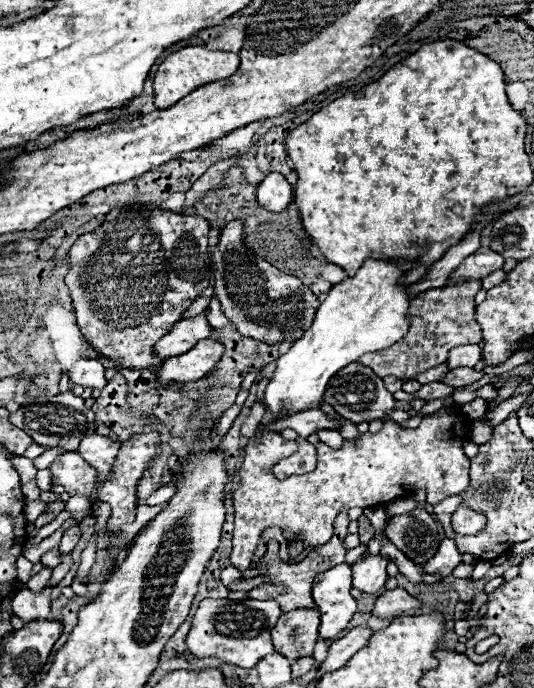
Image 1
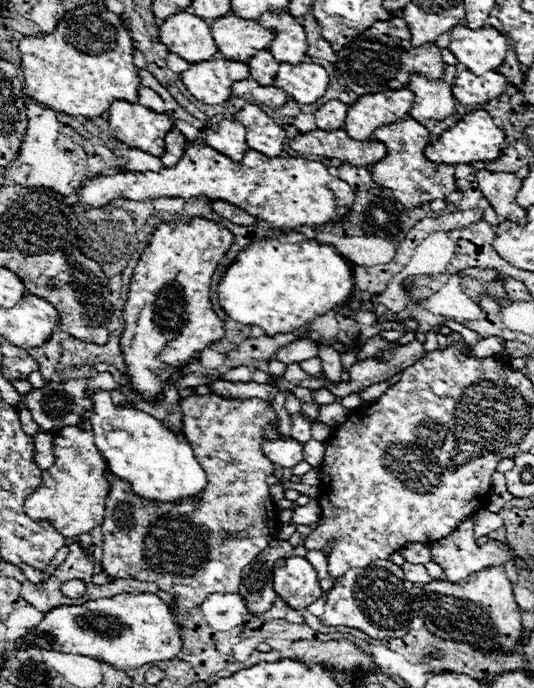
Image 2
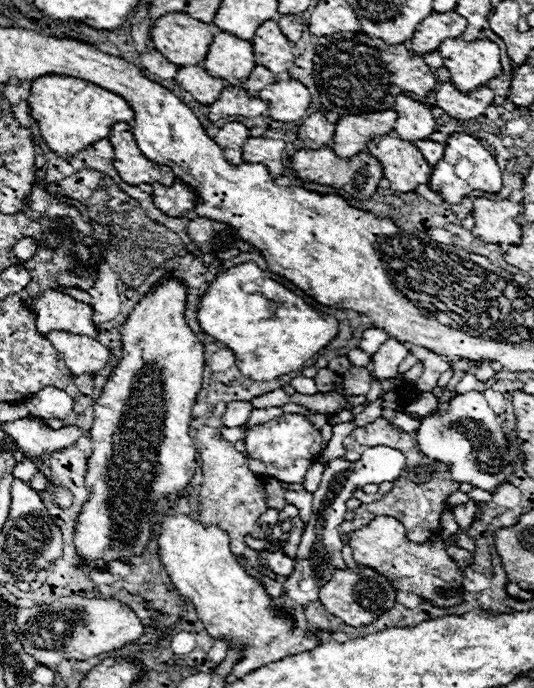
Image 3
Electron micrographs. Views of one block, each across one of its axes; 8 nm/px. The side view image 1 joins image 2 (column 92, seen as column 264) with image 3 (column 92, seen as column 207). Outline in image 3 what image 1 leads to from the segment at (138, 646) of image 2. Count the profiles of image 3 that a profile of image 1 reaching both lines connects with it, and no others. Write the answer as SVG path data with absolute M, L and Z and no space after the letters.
M70 596L56 600L52 606L18 608L14 632L24 646L24 652L28 652L38 664L54 670L62 660L88 660L102 652L118 650L124 644L138 640L144 634L144 626L138 616L118 600Z

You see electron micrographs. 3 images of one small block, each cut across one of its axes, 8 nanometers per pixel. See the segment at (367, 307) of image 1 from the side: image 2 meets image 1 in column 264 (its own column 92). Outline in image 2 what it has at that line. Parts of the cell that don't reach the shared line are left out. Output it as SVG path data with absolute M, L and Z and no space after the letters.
M108 390L92 394L92 404L94 408L90 424L96 436L96 446L110 470L116 476L128 480L136 494L156 502L176 502L180 498L196 496L204 490L208 482L206 472L198 464L188 440L180 440L180 436L164 422L142 410L114 404Z

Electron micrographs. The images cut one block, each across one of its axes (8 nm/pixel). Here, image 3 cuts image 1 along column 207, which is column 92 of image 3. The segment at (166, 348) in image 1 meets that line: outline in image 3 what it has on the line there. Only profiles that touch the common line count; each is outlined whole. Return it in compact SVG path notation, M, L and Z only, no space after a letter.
M46 292L38 300L34 300L34 310L38 314L36 324L40 328L40 334L64 330L90 338L98 336L98 326L92 322L92 308L70 298L68 294Z

